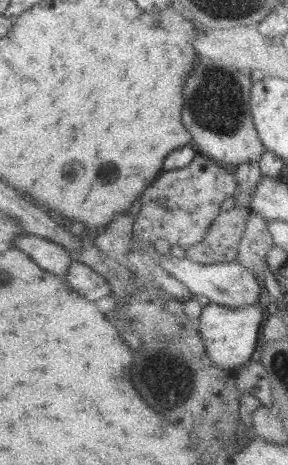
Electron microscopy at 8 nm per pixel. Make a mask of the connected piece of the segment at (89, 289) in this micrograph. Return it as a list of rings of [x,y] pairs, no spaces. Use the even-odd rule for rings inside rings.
[[[73,260],[66,271],[66,280],[76,288],[82,290],[87,295],[110,296],[111,288],[106,278],[102,278],[90,266],[83,264],[78,260]]]

